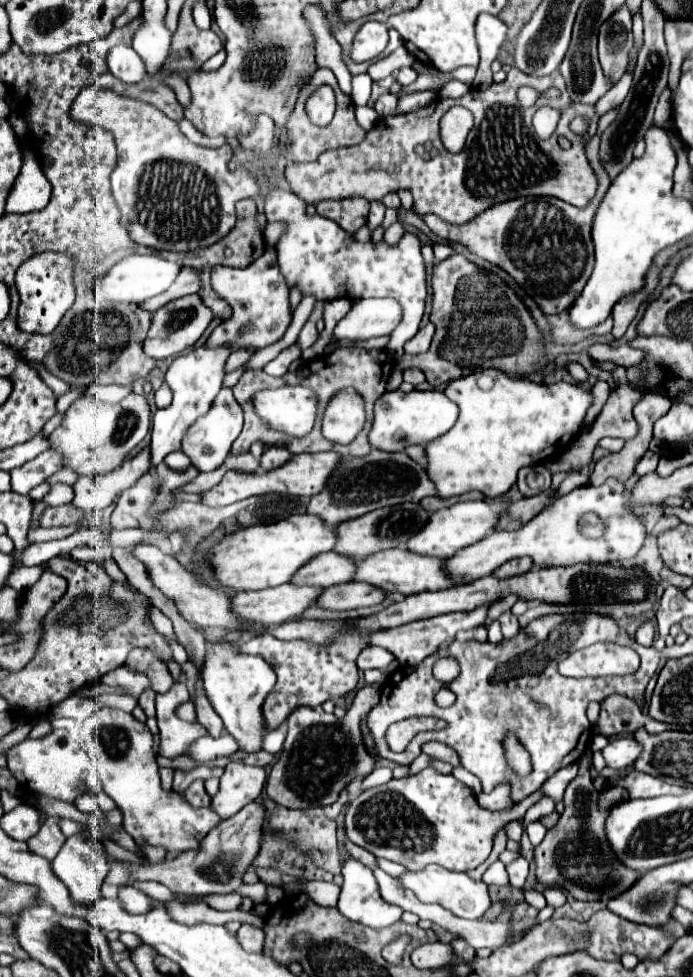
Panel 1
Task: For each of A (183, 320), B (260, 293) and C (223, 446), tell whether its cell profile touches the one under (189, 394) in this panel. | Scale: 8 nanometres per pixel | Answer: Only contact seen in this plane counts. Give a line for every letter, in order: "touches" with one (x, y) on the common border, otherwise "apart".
A: touches (179, 354)
B: touches (220, 346)
C: touches (198, 418)

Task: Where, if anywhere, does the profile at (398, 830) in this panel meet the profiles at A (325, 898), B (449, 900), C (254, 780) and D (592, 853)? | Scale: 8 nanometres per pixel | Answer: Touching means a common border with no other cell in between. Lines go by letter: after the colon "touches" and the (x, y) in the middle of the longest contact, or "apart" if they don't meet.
A: apart
B: touches (438, 865)
C: apart
D: touches (572, 780)

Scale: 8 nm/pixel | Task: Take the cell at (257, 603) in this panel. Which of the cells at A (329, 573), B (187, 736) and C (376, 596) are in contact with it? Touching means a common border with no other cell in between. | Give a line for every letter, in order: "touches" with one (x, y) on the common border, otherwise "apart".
A: touches (308, 584)
B: apart
C: touches (320, 596)

